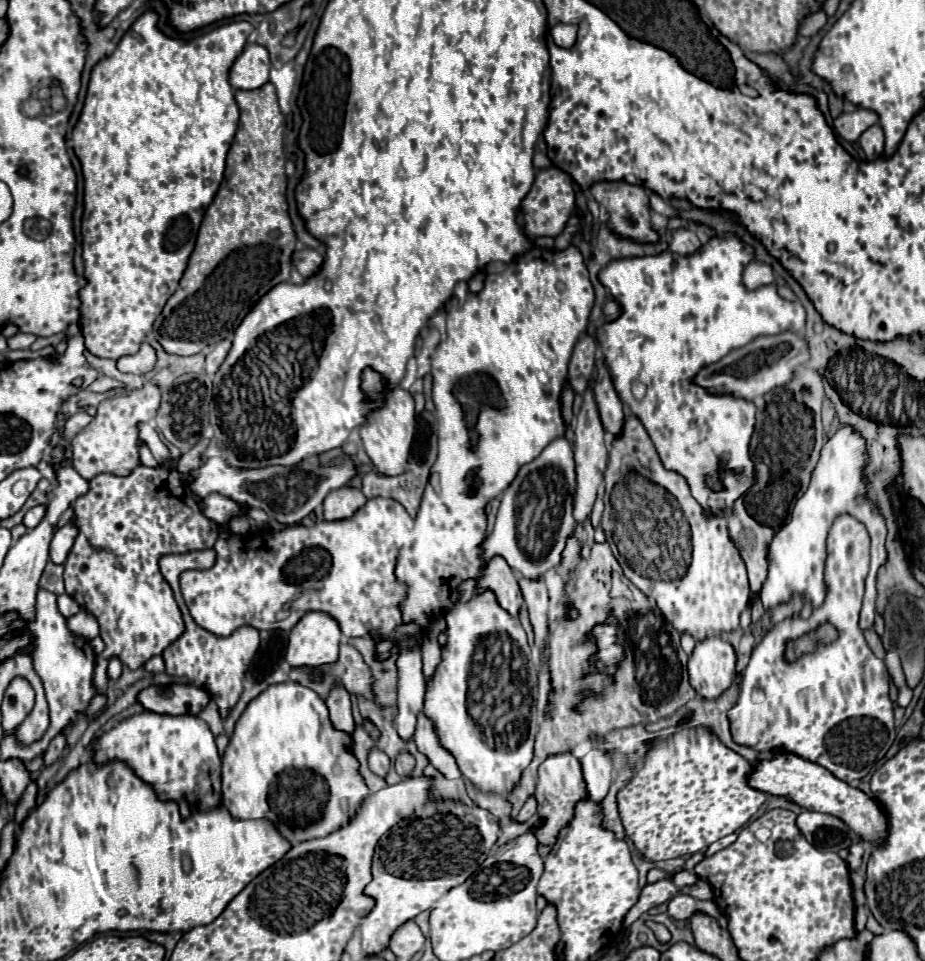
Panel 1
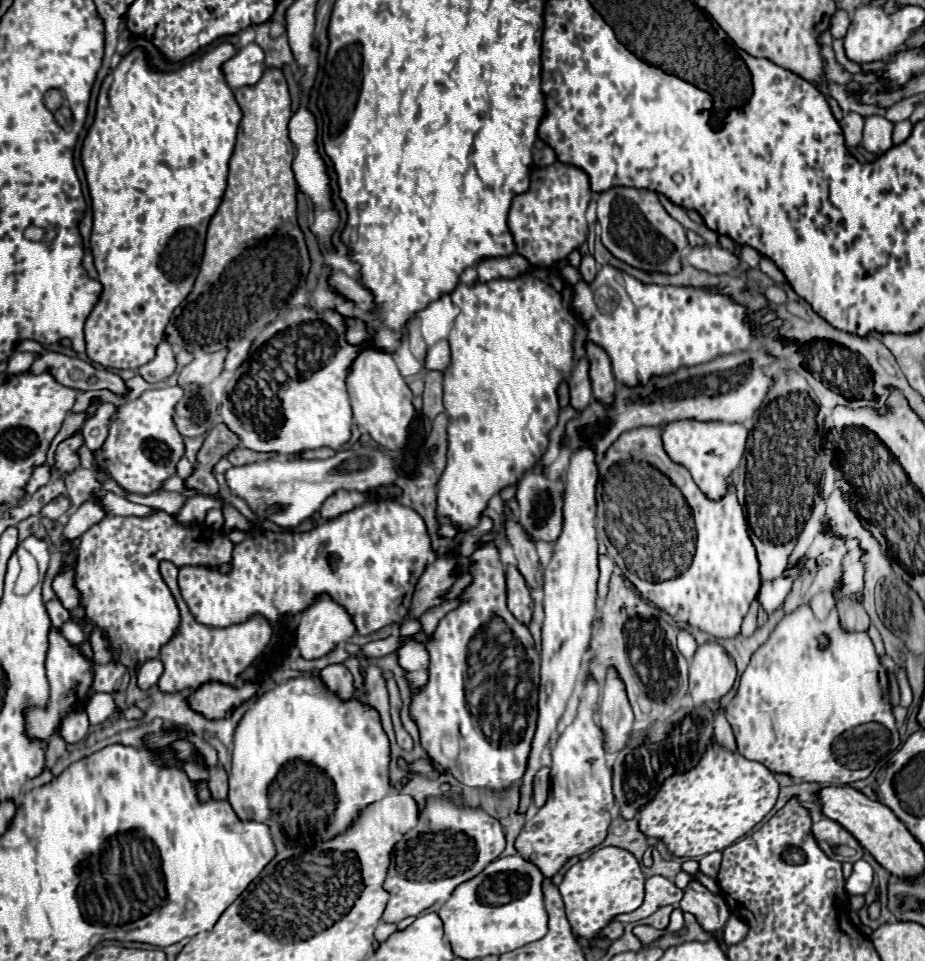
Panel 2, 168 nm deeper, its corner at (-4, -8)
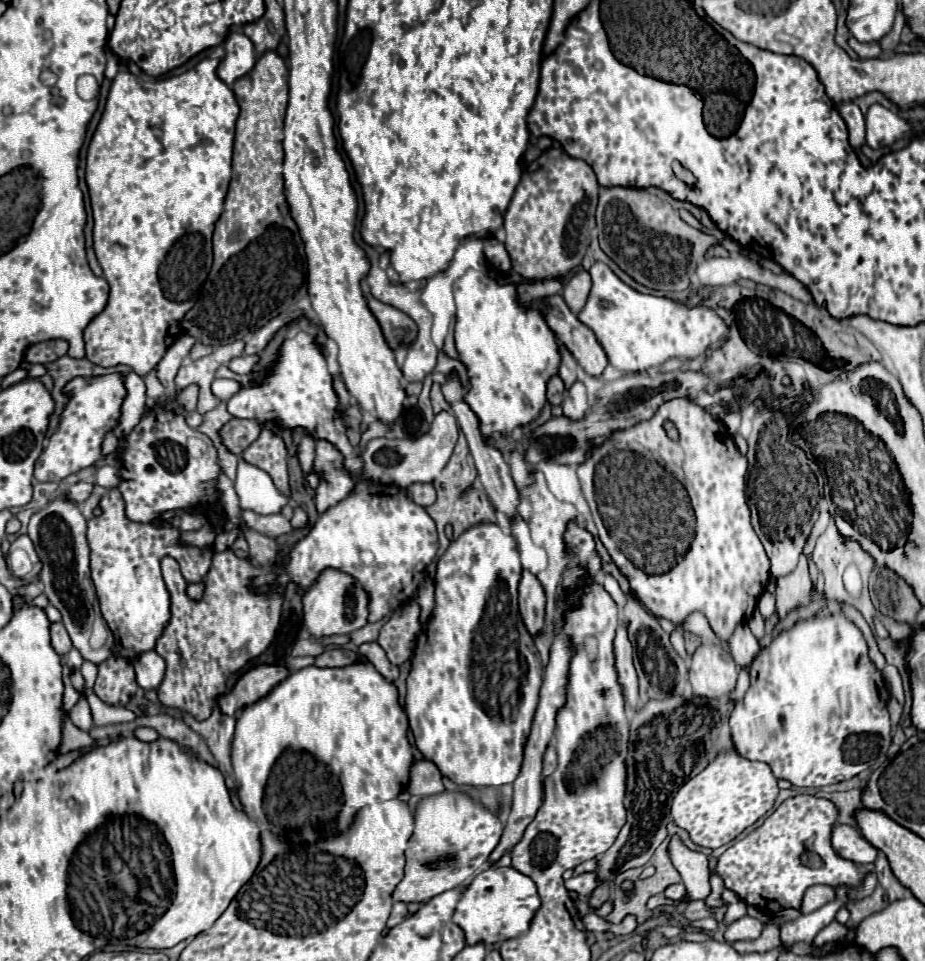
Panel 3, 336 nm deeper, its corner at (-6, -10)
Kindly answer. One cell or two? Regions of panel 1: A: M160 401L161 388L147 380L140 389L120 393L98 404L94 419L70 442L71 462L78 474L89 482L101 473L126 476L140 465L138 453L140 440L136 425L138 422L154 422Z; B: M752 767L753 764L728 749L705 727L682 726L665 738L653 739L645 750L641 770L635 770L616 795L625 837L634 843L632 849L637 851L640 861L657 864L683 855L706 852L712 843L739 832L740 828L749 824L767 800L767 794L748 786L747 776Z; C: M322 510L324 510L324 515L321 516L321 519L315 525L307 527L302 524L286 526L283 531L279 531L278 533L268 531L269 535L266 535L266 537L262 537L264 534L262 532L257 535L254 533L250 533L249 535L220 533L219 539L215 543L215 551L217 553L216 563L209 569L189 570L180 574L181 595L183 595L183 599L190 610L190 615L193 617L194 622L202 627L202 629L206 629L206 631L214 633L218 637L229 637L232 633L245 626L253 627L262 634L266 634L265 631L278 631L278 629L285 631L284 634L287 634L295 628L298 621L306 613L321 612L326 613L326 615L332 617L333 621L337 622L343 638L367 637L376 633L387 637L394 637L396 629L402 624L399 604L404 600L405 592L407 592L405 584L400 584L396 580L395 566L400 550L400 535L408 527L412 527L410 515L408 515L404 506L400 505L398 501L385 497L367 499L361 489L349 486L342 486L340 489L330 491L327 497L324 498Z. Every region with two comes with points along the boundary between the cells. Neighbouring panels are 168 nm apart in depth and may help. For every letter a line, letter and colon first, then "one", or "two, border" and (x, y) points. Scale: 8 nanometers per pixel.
A: one
B: one
C: two, border (368, 499), (350, 518), (341, 520), (321, 519)

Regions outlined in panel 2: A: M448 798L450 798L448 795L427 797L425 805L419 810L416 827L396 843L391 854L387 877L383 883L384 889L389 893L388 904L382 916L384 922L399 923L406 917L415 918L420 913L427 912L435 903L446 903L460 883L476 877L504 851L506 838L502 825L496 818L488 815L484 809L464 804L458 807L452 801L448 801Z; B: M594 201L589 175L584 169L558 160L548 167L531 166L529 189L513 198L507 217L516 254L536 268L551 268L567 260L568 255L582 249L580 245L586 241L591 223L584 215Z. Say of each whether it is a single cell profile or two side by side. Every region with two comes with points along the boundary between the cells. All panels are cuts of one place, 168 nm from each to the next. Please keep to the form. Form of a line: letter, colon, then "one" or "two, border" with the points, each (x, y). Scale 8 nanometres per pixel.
A: one
B: one

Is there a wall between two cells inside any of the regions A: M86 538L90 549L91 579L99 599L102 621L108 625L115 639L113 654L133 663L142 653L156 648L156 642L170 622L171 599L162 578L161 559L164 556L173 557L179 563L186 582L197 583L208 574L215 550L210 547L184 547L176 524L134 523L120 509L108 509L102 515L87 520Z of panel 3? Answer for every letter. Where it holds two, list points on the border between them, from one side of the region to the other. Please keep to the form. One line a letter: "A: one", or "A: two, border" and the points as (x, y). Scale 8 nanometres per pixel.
A: one

